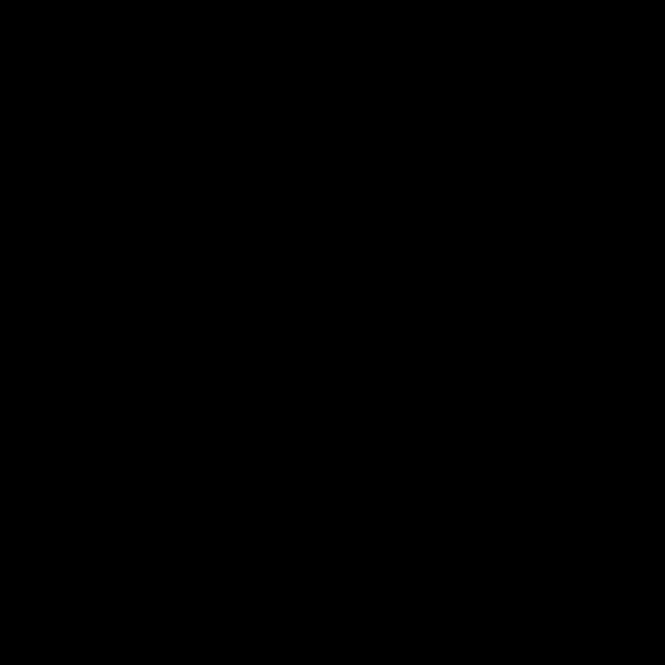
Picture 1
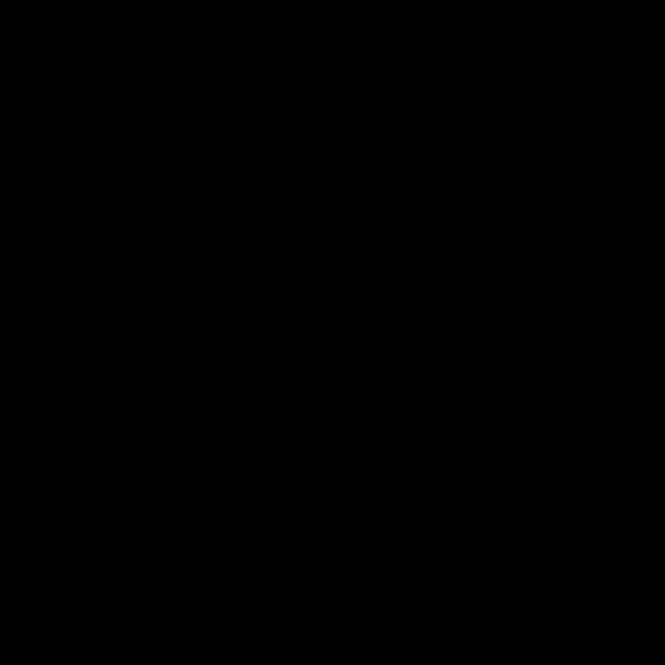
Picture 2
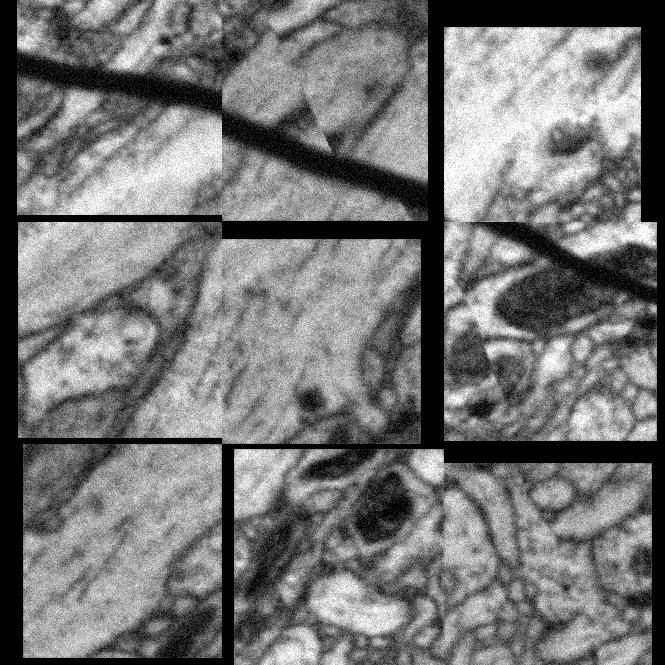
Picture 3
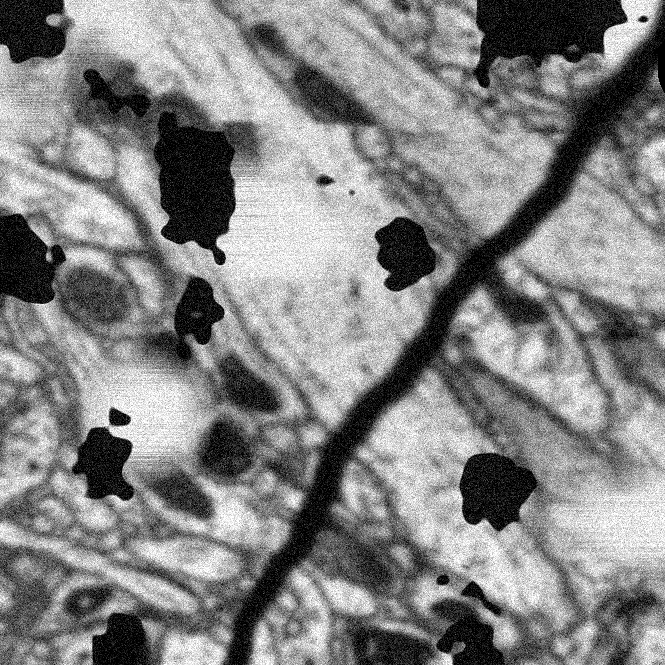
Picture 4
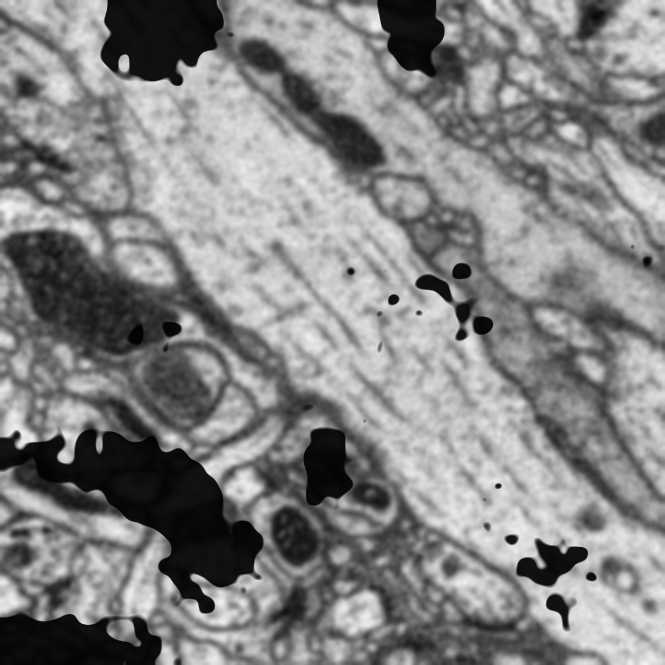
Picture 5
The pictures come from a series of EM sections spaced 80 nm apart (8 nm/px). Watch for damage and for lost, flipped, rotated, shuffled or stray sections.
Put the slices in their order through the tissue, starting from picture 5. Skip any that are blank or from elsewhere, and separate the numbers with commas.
5, 3, 4

